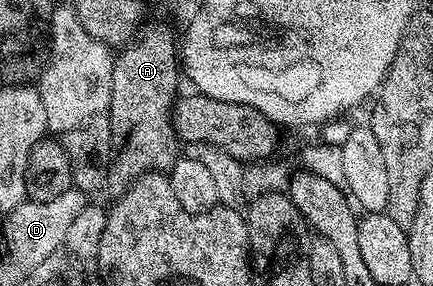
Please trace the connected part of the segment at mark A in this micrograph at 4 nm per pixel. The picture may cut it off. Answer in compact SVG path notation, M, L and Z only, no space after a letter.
M157 23L148 27L120 48L113 61L111 93L115 93L115 115L131 125L125 135L113 135L129 139L125 151L119 153L119 161L113 161L109 169L107 191L113 197L121 196L130 183L148 171L168 172L179 158L179 140L177 130L173 128L173 104L179 98L179 51L175 46L175 35L173 39L167 24Z

